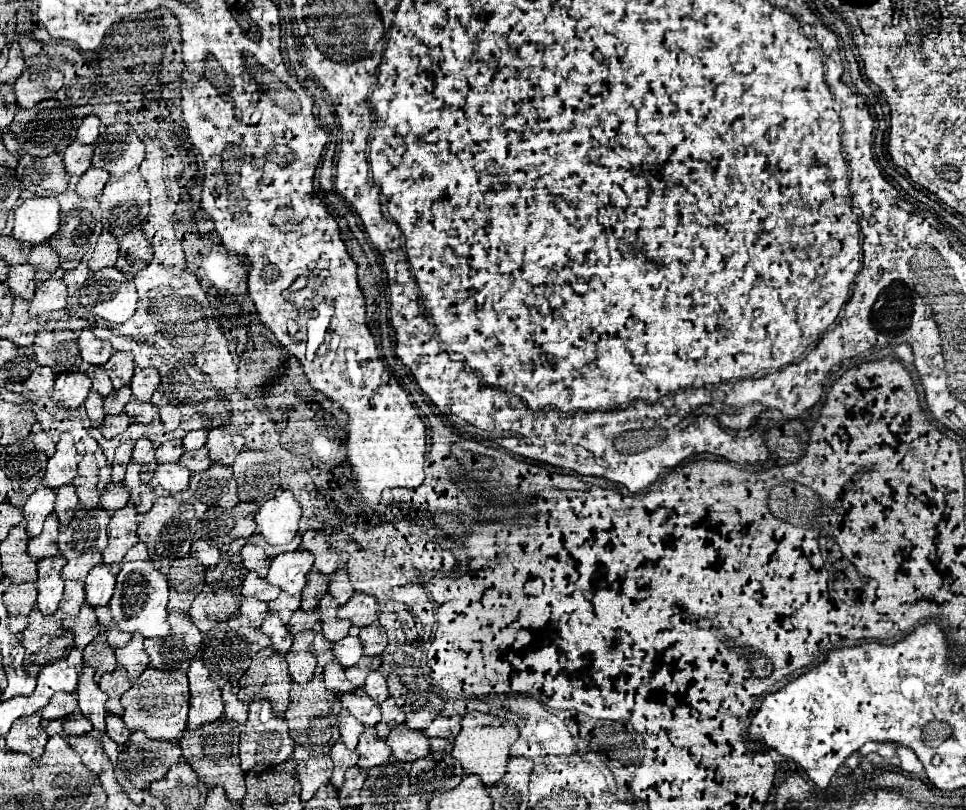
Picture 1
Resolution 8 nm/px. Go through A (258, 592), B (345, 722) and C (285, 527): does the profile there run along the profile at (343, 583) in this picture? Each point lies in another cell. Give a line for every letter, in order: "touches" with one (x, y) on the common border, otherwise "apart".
A: apart
B: apart
C: apart

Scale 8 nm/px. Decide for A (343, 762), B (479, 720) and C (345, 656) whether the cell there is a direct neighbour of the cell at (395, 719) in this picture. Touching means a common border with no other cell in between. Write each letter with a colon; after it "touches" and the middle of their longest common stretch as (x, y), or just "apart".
A: apart
B: apart
C: apart

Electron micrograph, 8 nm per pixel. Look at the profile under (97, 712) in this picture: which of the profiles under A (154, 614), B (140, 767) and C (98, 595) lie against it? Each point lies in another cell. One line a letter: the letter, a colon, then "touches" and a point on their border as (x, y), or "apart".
A: apart
B: apart
C: apart

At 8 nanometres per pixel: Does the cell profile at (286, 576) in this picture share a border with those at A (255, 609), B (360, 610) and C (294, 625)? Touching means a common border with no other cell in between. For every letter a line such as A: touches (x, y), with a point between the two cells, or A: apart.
A: apart
B: apart
C: apart

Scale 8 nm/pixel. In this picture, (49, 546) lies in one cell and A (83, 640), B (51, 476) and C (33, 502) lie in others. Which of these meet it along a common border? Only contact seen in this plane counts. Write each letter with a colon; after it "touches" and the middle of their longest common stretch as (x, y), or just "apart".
A: apart
B: apart
C: touches (42, 527)

